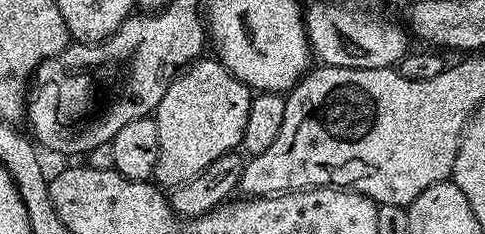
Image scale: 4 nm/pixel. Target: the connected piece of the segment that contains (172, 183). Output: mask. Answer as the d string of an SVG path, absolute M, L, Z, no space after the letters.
M195 60L182 72L176 73L167 86L167 91L161 96L159 106L153 112L156 124L167 126L173 122L165 120L165 114L191 114L187 120L183 118L183 126L187 126L187 132L183 132L183 146L179 146L179 156L171 160L173 166L183 164L183 172L175 174L163 174L153 176L154 181L163 188L174 188L193 180L213 160L232 153L242 143L245 132L245 120L249 120L249 108L253 101L253 91L241 80L237 80L224 68L223 63L218 60L203 62Z

